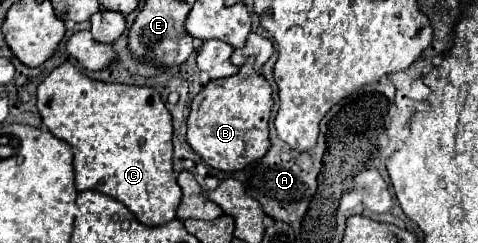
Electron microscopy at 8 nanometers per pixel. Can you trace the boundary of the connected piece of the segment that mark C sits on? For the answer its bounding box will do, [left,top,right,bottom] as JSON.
[38,64,182,226]

